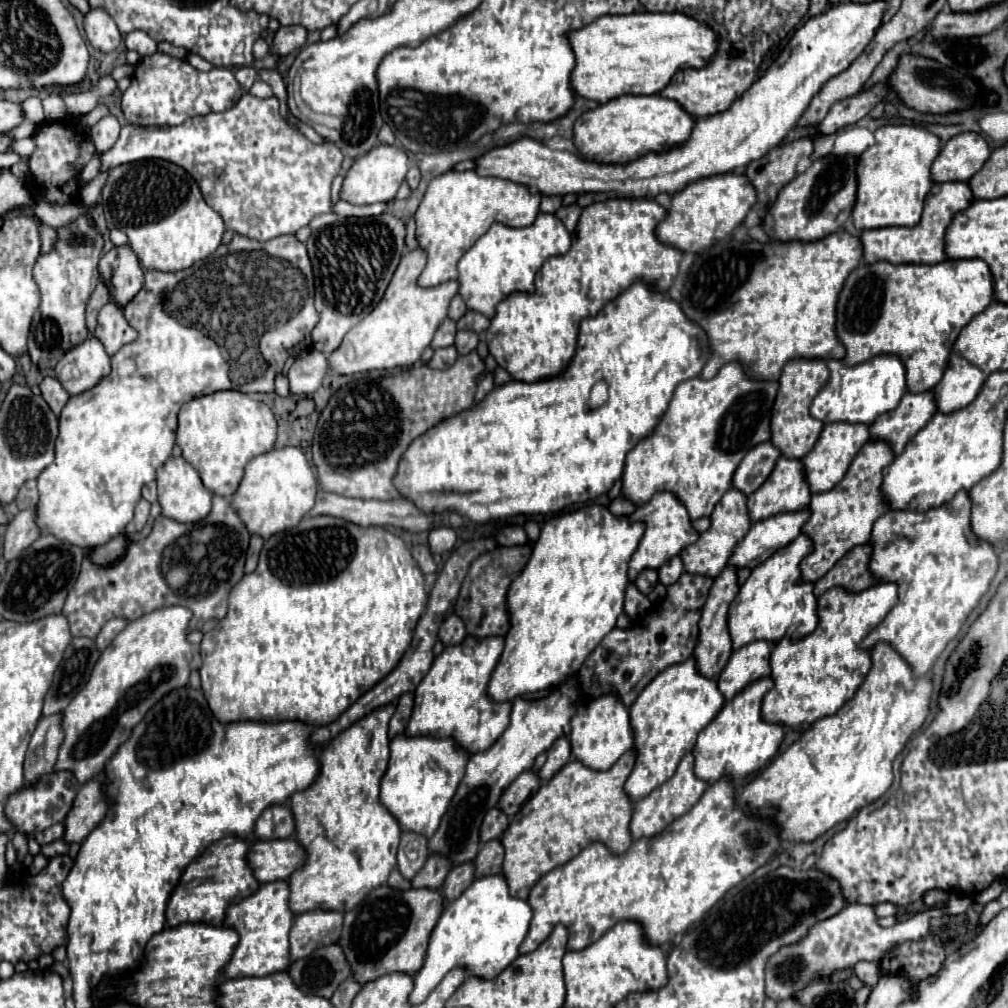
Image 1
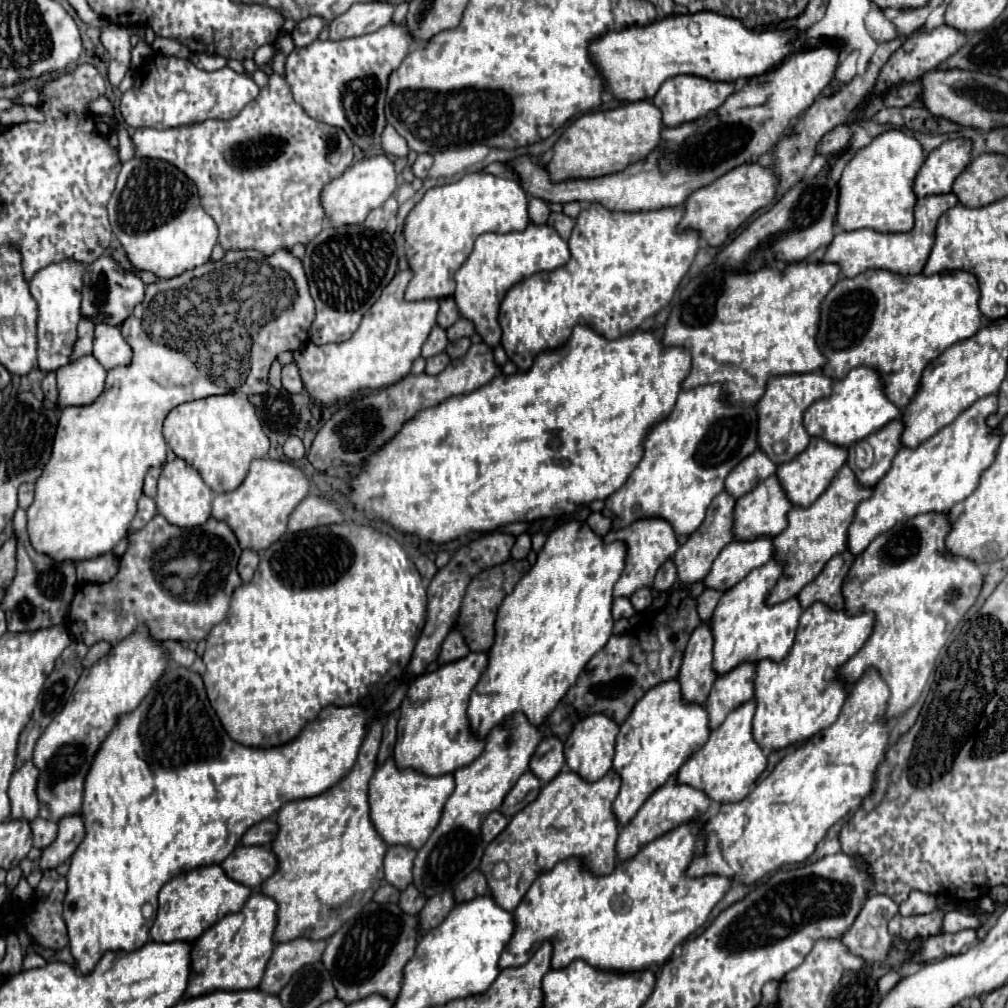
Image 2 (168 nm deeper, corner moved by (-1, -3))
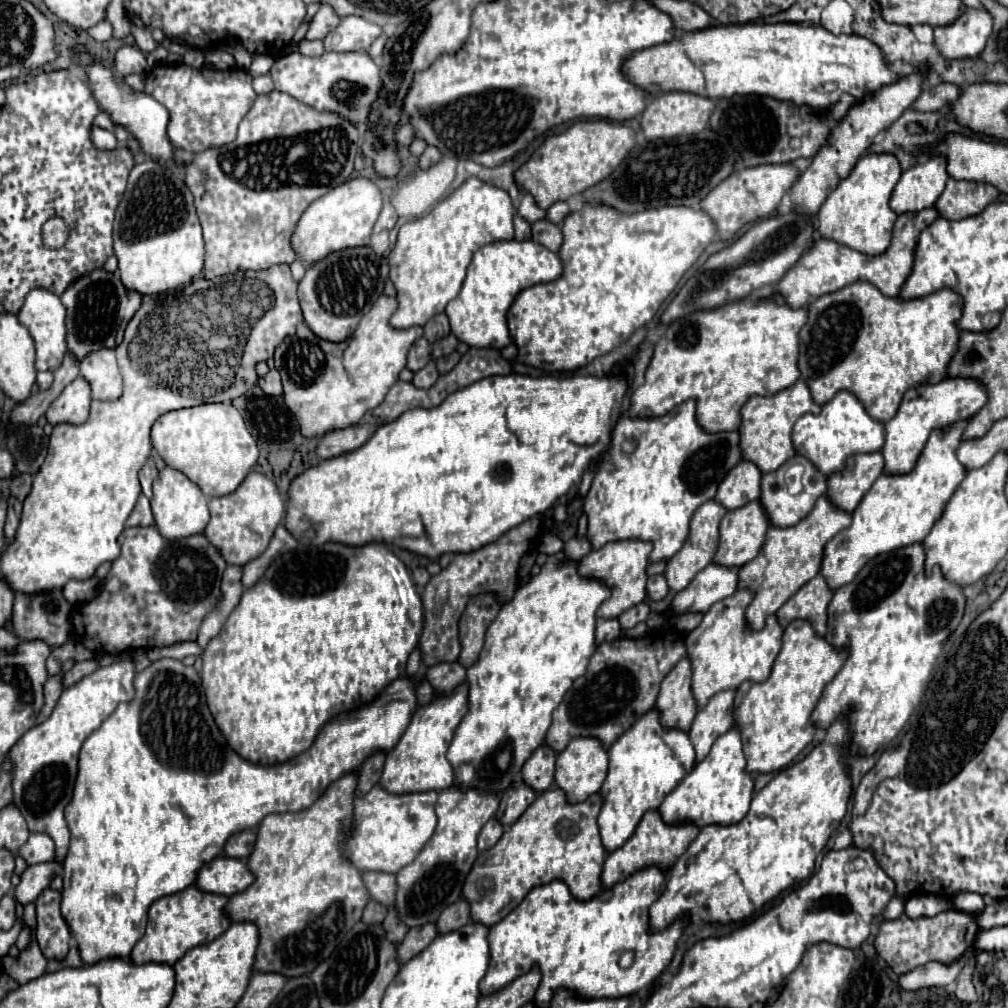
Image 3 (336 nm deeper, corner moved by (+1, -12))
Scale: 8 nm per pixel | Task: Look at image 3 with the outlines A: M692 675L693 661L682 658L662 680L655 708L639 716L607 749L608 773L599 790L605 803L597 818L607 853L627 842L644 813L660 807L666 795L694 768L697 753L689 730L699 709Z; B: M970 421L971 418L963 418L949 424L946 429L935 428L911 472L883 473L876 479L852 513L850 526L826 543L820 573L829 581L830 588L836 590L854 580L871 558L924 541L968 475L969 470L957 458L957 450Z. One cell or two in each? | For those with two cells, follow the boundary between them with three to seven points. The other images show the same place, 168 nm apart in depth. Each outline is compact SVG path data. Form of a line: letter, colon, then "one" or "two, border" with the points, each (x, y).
A: two, border (655, 708), (660, 711), (660, 721), (663, 724), (670, 727), (683, 728), (688, 732)
B: one

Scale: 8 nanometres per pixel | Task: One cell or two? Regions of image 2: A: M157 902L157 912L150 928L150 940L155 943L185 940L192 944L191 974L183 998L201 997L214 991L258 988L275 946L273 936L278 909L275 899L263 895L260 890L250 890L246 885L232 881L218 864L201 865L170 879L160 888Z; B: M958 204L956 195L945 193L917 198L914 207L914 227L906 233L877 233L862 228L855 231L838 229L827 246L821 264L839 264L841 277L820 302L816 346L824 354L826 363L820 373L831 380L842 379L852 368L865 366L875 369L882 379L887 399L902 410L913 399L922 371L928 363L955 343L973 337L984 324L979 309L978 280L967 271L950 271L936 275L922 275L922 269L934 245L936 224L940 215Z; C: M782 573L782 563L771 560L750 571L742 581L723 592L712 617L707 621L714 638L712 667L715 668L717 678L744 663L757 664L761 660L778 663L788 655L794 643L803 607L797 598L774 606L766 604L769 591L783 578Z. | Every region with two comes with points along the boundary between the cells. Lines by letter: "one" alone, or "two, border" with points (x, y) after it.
A: two, border (253, 890), (236, 912), (225, 914), (208, 927), (192, 945)
B: two, border (920, 274), (902, 275), (882, 268), (870, 267), (854, 276), (841, 277)
C: one

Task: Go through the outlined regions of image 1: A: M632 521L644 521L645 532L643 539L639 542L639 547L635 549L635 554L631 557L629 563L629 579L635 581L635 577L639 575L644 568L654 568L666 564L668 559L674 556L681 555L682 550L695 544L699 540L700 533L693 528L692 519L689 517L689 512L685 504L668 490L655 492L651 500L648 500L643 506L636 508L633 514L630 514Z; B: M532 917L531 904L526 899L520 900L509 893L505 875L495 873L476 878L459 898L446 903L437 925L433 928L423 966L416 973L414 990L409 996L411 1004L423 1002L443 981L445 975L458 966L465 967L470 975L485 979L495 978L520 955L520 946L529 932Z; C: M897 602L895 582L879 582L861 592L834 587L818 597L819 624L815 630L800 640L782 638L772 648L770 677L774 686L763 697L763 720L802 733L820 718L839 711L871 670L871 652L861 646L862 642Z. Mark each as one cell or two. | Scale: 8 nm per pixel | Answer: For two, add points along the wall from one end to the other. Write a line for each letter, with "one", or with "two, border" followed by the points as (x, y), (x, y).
A: one
B: one
C: one

